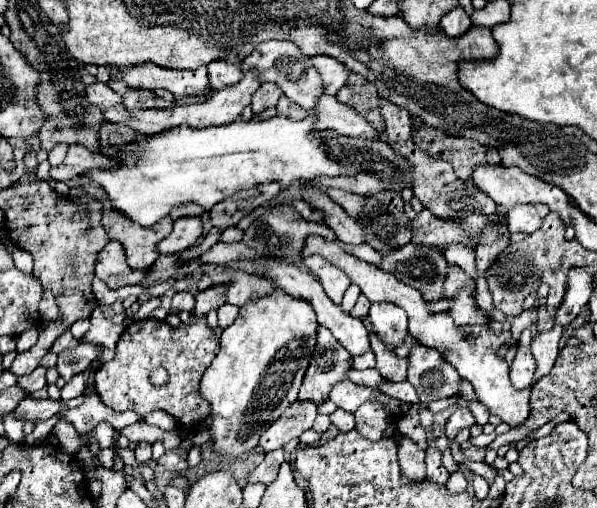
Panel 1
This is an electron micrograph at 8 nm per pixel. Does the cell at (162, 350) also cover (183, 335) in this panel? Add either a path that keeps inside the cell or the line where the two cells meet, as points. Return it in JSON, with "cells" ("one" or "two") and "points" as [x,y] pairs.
{"cells":"one","points":[[175,346]]}

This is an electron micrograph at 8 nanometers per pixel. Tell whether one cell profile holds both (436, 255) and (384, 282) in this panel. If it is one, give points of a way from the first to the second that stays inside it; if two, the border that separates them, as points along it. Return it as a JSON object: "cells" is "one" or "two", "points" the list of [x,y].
{"cells":"two","points":[[380,266],[383,271],[395,275],[403,283],[418,289],[423,294],[423,299],[428,302]]}

